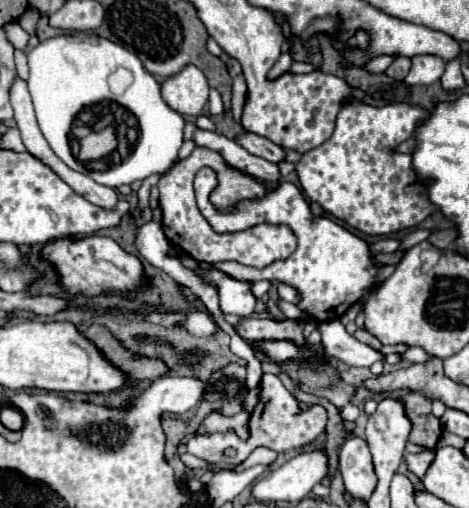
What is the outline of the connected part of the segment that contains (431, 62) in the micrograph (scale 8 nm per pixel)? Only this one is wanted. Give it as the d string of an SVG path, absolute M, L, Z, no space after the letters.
M414 56L406 84L432 84L440 80L446 62L440 56Z

